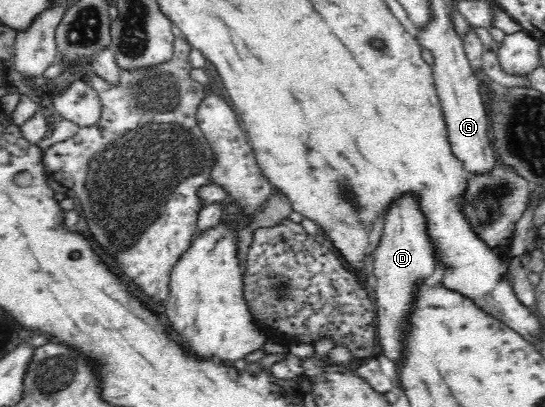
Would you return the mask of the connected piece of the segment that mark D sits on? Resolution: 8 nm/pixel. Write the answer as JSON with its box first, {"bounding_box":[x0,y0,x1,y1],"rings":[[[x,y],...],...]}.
{"bounding_box":[371,193,439,369],"rings":[[[415,193],[399,195],[387,207],[385,233],[371,255],[371,267],[373,267],[371,275],[375,279],[375,295],[372,298],[376,305],[379,344],[385,357],[389,357],[393,361],[395,369],[400,356],[401,321],[411,303],[411,293],[415,287],[413,281],[429,277],[435,271],[435,267],[439,267],[427,225],[429,223],[421,209],[419,197]]]}

